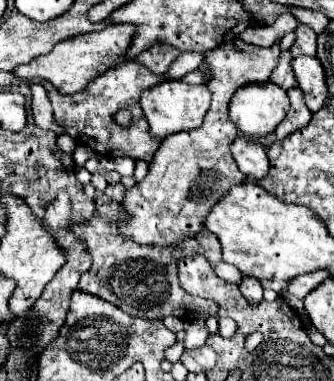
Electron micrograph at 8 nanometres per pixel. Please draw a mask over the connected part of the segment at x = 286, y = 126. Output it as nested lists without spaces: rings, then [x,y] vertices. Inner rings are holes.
[[[293,88],[291,92],[287,92],[287,96],[289,96],[289,100],[291,100],[291,108],[289,108],[285,120],[277,126],[277,130],[275,130],[275,140],[287,138],[291,132],[307,126],[309,120],[311,120],[311,112],[309,112],[309,108],[305,106],[305,100],[303,100],[303,96],[301,96],[301,90],[299,90],[299,88]]]

